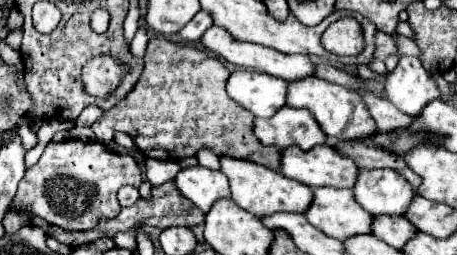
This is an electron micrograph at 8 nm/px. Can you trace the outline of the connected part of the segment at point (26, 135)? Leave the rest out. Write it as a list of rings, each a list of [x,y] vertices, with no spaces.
[[[24,123],[24,125],[20,127],[18,135],[20,135],[20,139],[22,139],[22,147],[24,147],[26,151],[30,151],[32,147],[38,145],[38,137],[36,137],[36,133],[28,127],[28,123]]]

